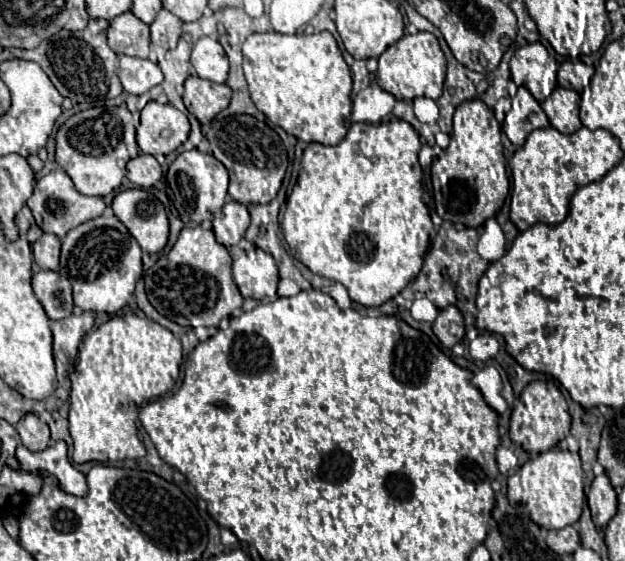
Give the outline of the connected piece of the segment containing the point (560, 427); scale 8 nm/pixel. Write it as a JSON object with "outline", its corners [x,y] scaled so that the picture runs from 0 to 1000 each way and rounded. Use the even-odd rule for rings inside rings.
{"outline":[[[856,677],[843,684],[818,738],[818,763],[814,763],[818,784],[827,795],[840,799],[846,809],[856,809],[856,806],[862,809],[862,806],[882,802],[891,788],[898,788],[910,774],[910,763],[914,763],[914,742],[907,731],[904,706],[891,692],[891,684],[885,677],[875,677],[875,681]]]}

